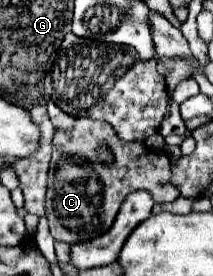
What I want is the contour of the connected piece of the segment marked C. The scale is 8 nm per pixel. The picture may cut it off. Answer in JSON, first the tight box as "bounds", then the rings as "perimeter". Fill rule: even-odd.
{"bounds":[46,116,180,244],"perimeter":[[[78,116],[70,130],[56,128],[52,138],[52,162],[46,188],[46,218],[50,222],[54,240],[74,244],[100,236],[112,226],[126,194],[140,188],[152,192],[156,202],[176,200],[180,196],[178,188],[164,178],[164,172],[168,172],[164,168],[168,168],[170,162],[164,154],[160,156],[158,152],[162,150],[150,150],[140,140],[124,142],[116,136],[116,130],[108,122],[94,122],[84,116]],[[100,142],[106,142],[114,154],[114,164],[110,168],[96,160],[96,148]]]}

